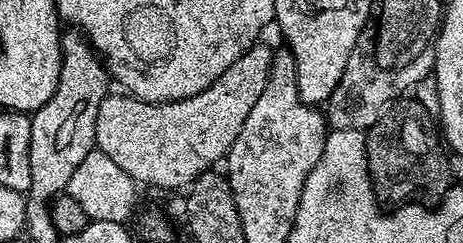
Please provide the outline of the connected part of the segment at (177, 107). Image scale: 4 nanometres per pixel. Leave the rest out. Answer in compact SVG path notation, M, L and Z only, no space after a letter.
M254 46L238 57L212 87L173 103L147 103L127 93L109 93L102 109L98 109L96 147L137 184L187 188L203 171L215 168L216 162L227 156L250 109L266 89L273 54L273 48Z

